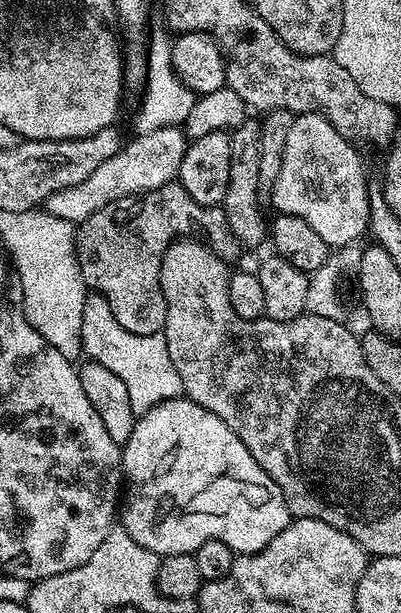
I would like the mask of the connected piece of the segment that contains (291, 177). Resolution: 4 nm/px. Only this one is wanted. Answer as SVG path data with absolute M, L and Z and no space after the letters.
M321 114L296 115L291 124L289 144L283 152L283 168L271 188L274 211L307 220L307 224L315 228L316 234L330 248L360 243L360 238L366 237L369 228L369 182L365 178L365 166L353 146L356 145L341 135Z

